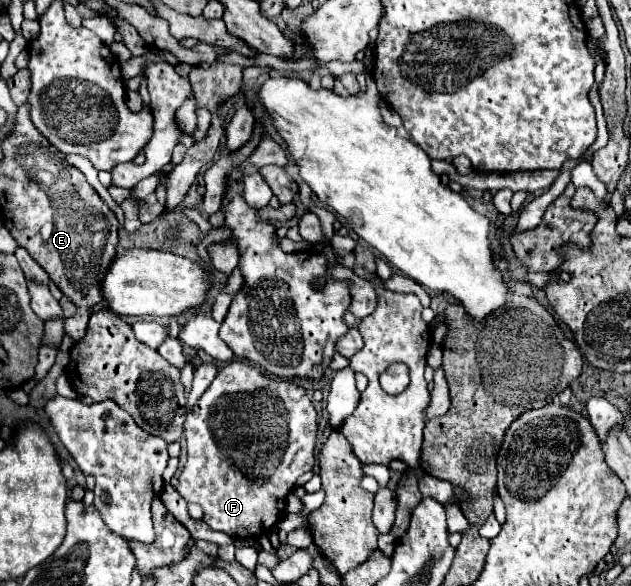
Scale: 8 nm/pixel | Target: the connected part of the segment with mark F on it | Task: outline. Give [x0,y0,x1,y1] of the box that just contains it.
[178,361,316,541]

